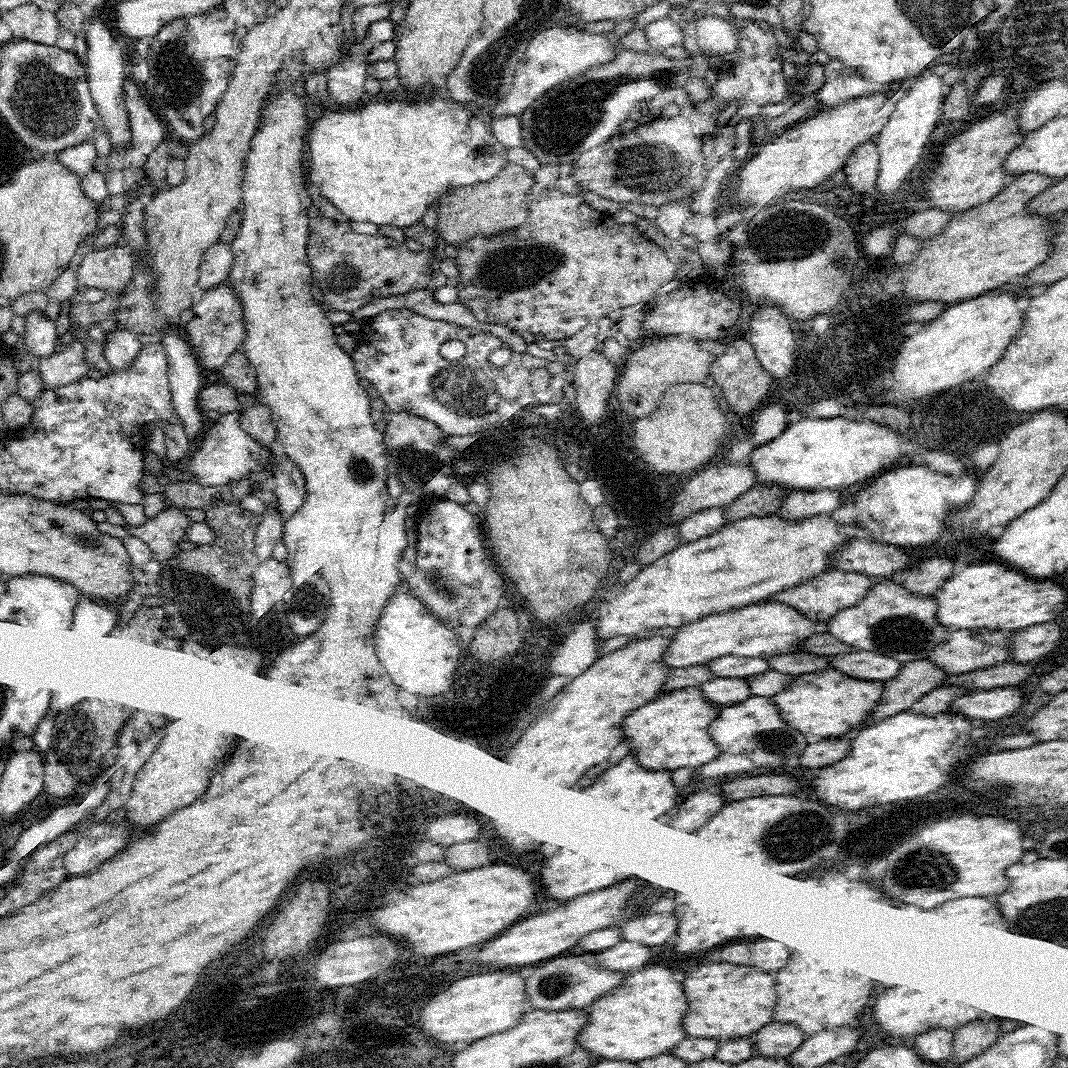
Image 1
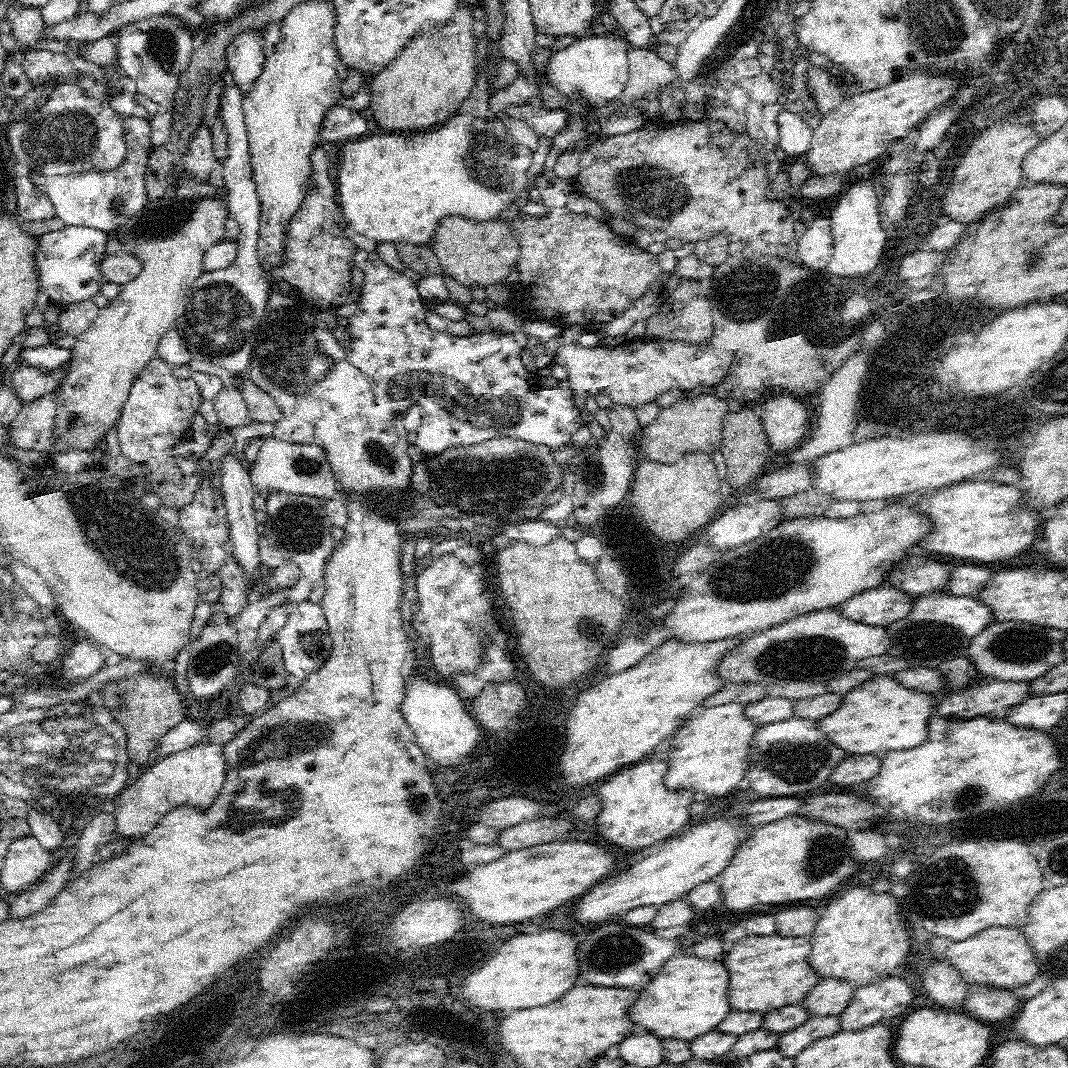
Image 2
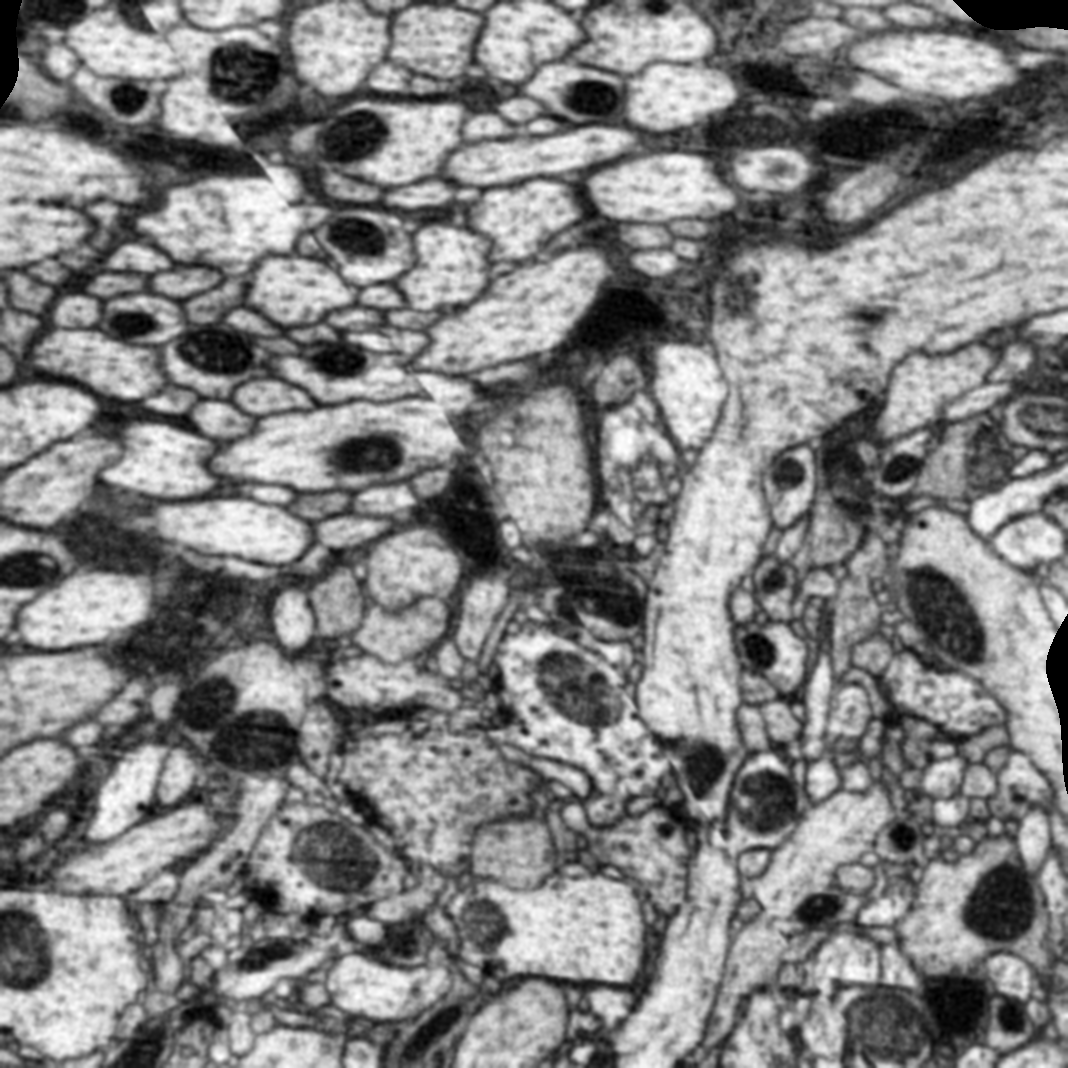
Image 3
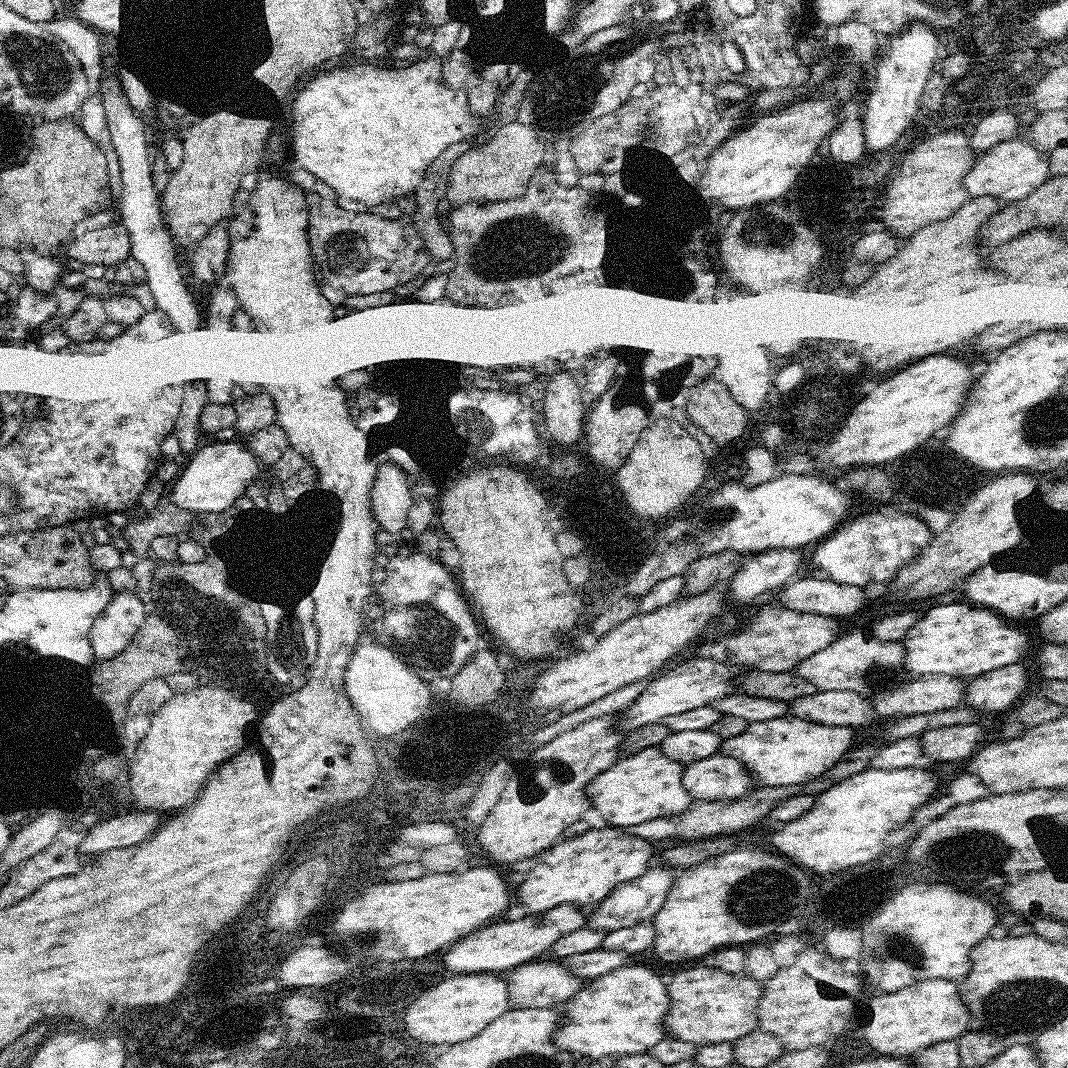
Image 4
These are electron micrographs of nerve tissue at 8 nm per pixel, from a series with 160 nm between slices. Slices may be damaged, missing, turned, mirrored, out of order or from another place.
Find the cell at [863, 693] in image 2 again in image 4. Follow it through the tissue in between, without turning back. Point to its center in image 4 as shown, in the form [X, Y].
[788, 751]

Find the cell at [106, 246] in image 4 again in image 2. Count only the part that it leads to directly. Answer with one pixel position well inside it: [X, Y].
[119, 268]

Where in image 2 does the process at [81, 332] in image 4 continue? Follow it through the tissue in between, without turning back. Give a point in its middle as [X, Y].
[33, 429]

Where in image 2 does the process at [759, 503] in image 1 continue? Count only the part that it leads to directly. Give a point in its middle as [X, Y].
[810, 504]

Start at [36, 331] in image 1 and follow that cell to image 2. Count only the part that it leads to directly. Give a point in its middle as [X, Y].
[29, 384]

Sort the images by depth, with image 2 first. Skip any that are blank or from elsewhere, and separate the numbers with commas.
2, 3, 1, 4

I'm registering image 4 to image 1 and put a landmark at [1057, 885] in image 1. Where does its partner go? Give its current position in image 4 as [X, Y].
[1037, 963]

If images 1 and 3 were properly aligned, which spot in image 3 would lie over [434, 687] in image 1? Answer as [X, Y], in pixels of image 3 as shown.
[686, 369]

